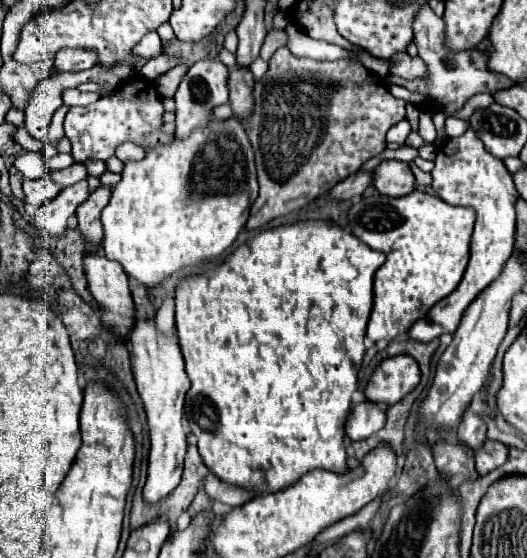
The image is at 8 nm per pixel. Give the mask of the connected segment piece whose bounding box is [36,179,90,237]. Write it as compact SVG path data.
M82 179L74 185L64 187L54 199L46 201L36 211L36 223L54 237L60 237L68 227L68 217L76 213L76 207L90 195L88 181Z

